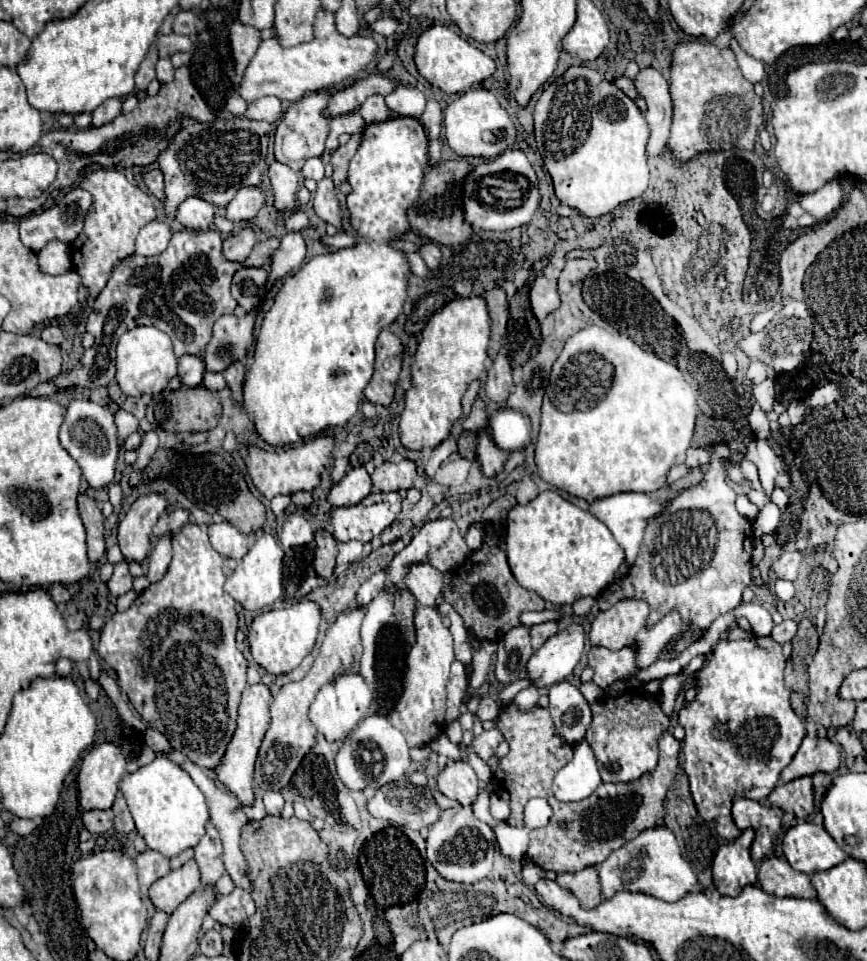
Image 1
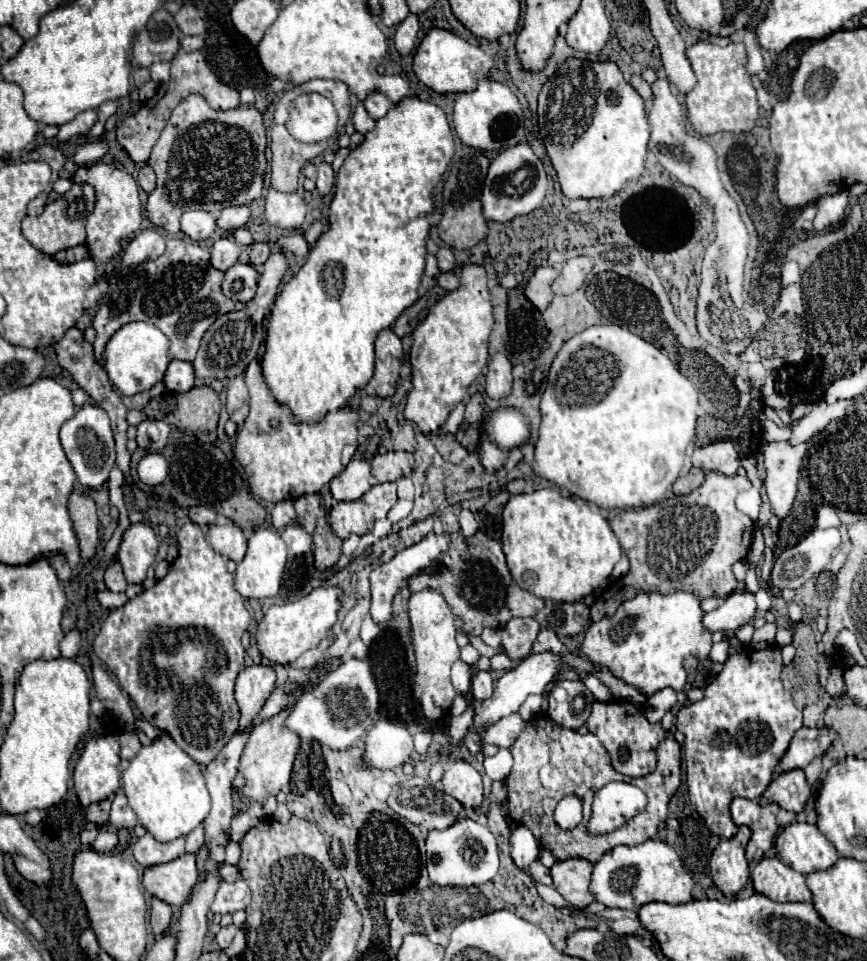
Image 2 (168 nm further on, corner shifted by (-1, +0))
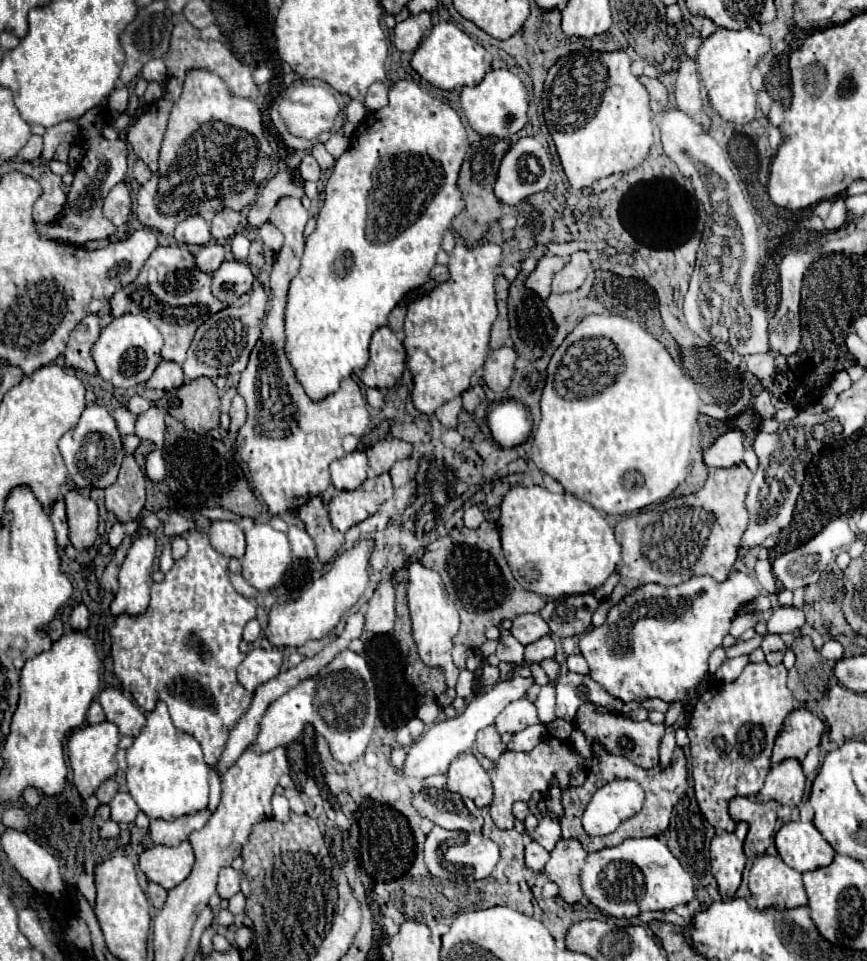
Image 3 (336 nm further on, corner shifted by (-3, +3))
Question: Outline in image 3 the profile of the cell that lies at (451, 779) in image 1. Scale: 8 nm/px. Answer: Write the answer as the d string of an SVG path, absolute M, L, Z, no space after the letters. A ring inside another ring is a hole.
M462 753L456 757L446 775L448 791L472 799L478 807L488 807L492 803L492 781L472 753Z

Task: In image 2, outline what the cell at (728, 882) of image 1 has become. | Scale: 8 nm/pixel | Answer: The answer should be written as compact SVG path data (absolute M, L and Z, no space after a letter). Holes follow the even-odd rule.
M740 826L738 834L730 840L722 840L710 858L710 874L718 890L726 898L734 898L750 880L746 844L752 832L746 826Z

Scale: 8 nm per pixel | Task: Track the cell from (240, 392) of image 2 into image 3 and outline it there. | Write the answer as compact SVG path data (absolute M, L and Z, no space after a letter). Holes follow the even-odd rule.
M236 395L230 407L230 429L228 431L236 433L244 425L244 421L246 421L246 403L240 395Z

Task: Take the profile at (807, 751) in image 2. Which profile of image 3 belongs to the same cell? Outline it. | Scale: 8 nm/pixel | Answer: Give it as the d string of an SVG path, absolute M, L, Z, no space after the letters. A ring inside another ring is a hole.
M806 707L794 709L786 719L776 737L772 763L780 763L784 759L802 761L808 749L816 747L821 742L824 723L818 715L810 713Z

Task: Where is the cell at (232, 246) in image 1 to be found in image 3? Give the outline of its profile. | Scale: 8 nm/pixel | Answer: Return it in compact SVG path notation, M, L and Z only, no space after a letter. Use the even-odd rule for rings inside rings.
M212 241L212 243L208 243L208 245L202 245L202 247L196 251L194 261L196 261L196 267L198 267L200 271L204 271L204 273L214 273L214 271L220 267L220 263L224 261L224 257L226 257L224 247Z

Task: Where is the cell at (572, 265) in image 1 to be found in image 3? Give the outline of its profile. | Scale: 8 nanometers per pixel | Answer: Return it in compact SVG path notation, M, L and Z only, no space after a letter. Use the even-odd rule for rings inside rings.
M578 251L570 255L570 261L564 265L560 273L556 273L552 281L552 293L566 293L576 291L590 271L590 259L586 251Z

